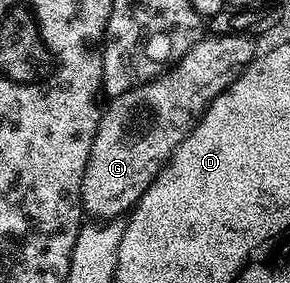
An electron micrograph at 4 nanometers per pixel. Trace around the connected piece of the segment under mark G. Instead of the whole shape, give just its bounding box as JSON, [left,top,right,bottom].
[80,34,257,220]

